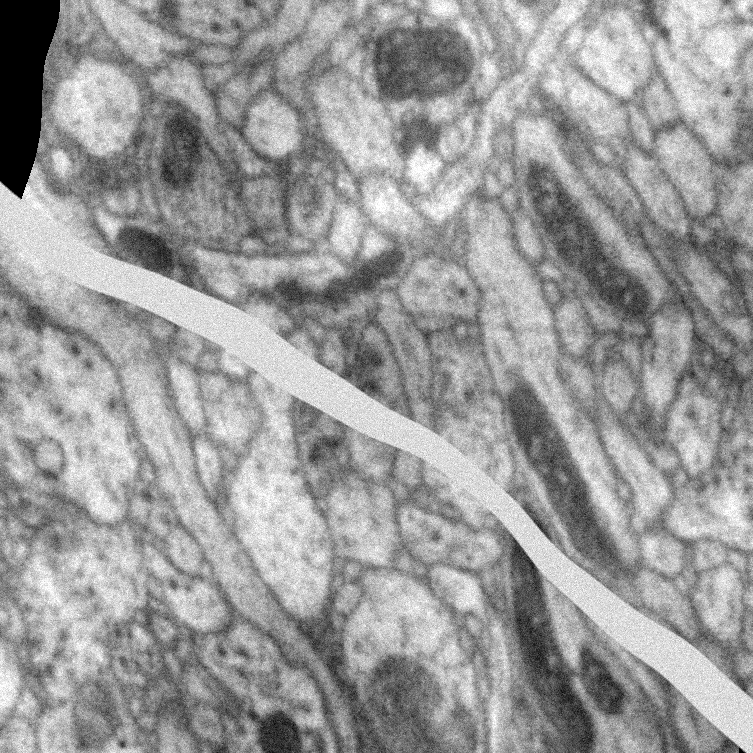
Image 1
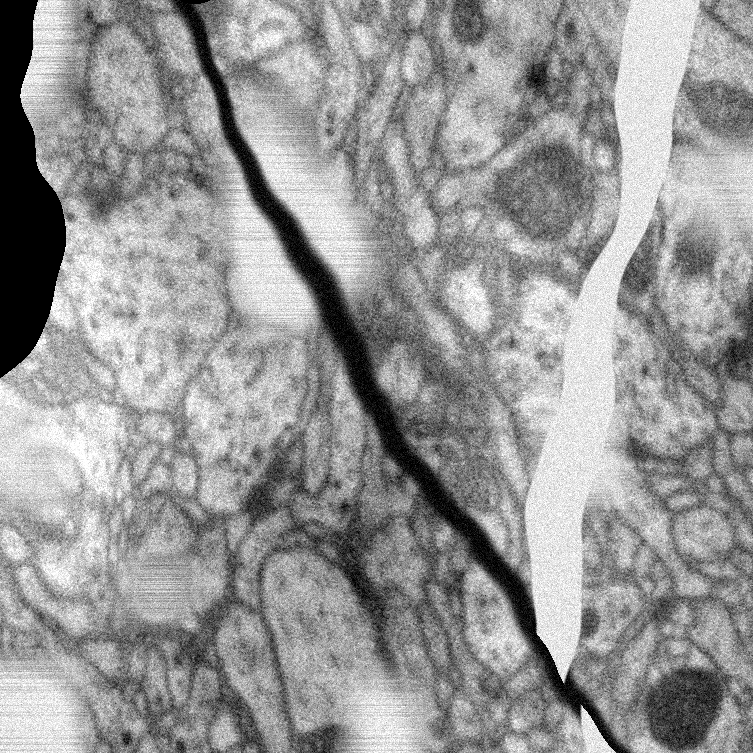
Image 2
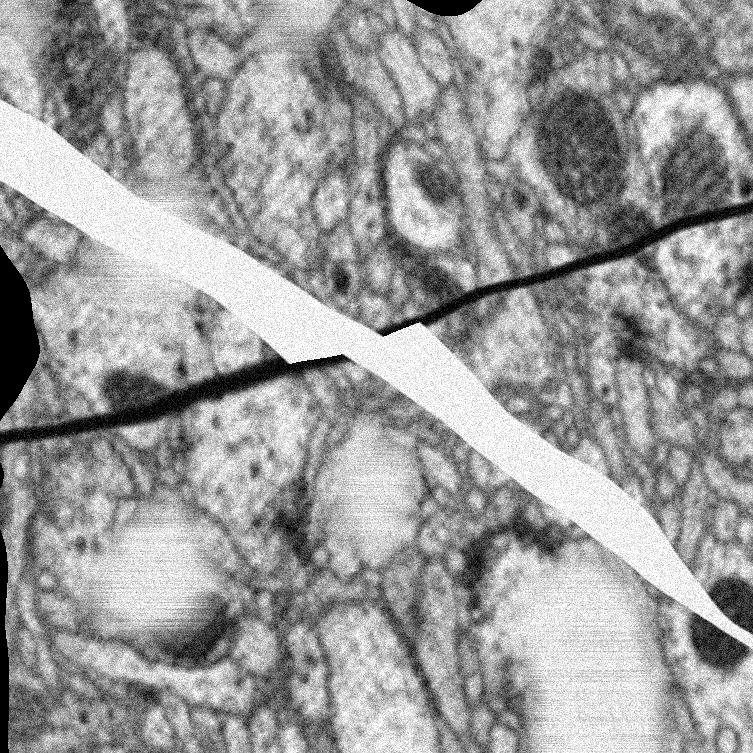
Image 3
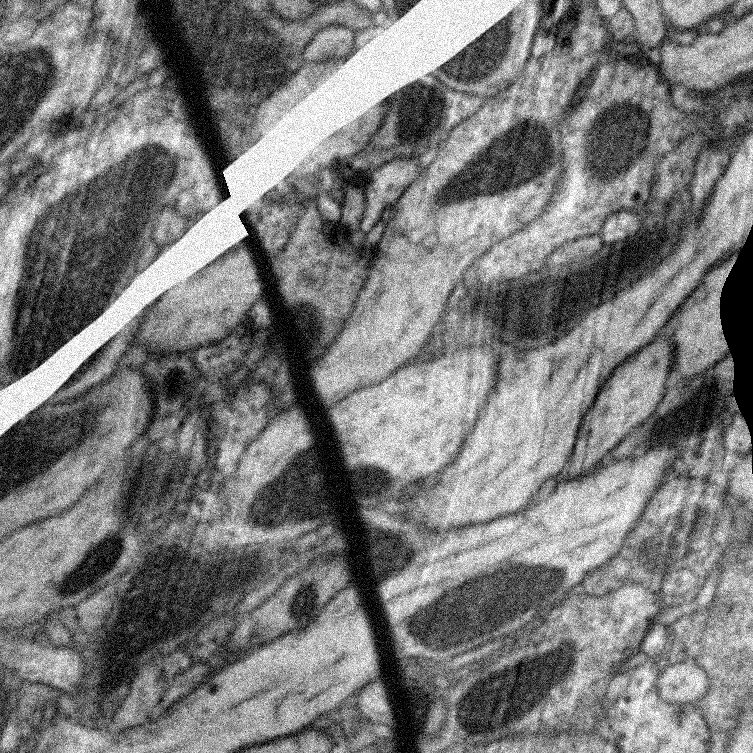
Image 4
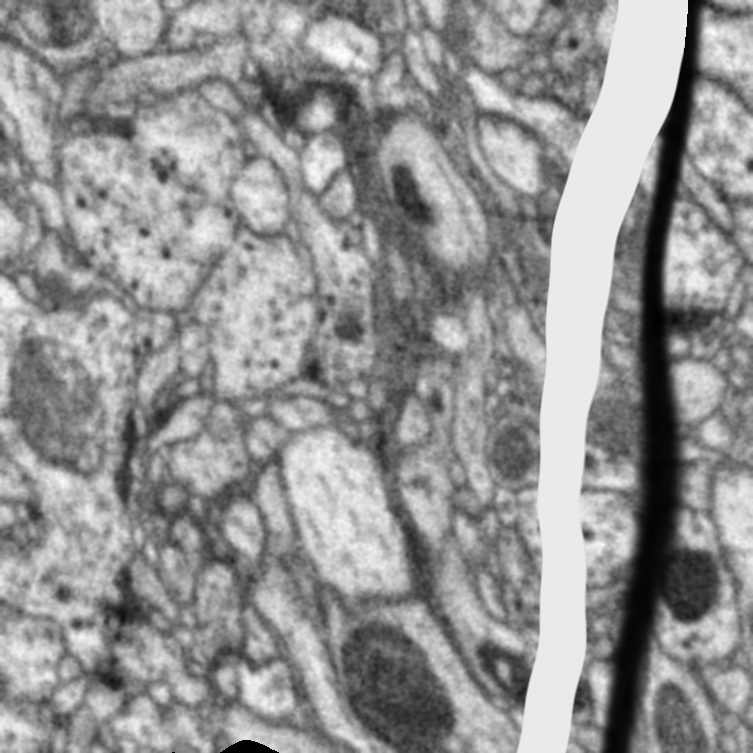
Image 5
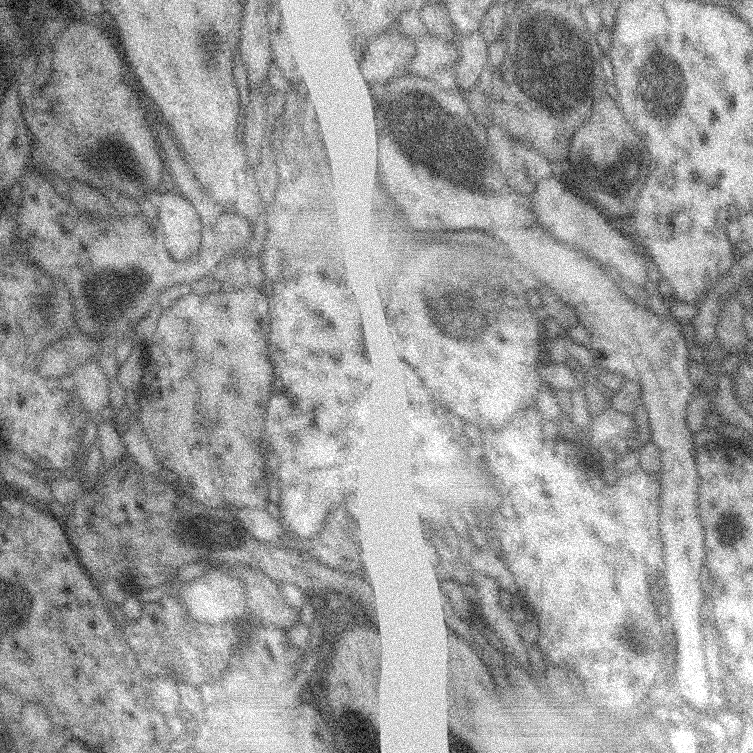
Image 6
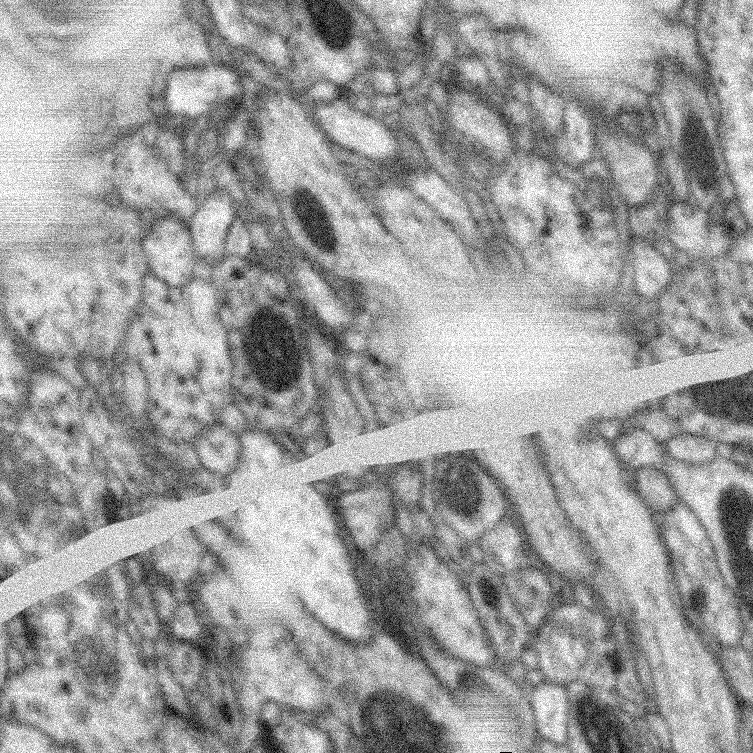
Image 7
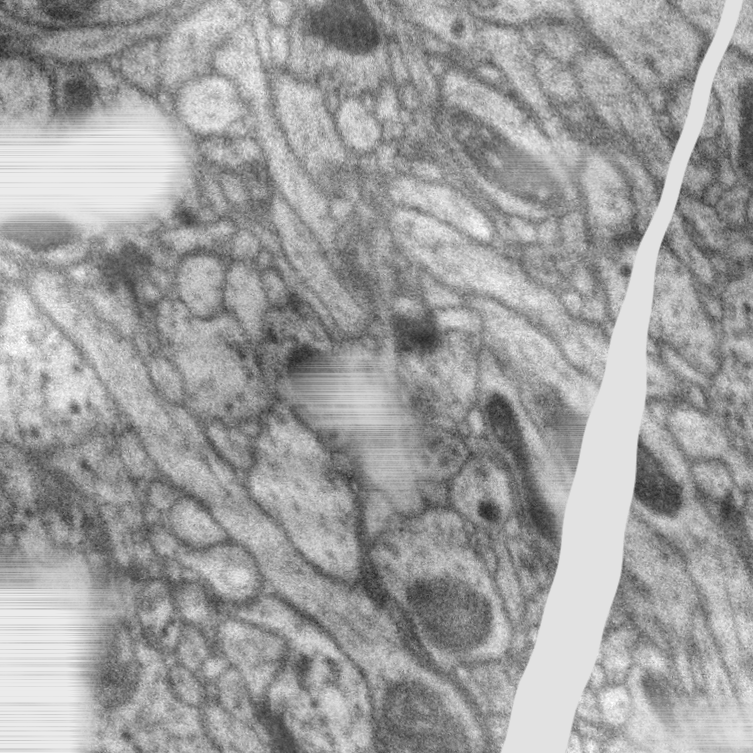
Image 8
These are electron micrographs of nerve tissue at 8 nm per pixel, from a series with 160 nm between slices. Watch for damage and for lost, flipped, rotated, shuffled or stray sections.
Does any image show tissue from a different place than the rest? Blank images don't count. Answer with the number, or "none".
4

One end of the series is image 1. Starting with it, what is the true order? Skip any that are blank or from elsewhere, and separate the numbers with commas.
1, 8, 7, 5, 2, 3, 6

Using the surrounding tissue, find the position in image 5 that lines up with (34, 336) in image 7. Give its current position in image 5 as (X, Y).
(103, 259)

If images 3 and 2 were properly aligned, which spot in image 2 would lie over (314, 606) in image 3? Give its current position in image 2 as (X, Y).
(283, 571)

